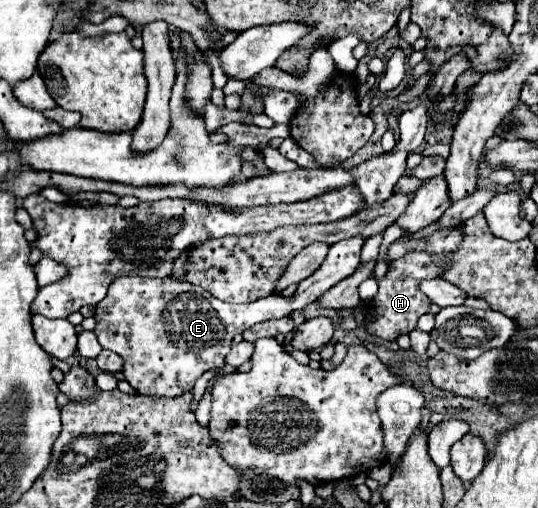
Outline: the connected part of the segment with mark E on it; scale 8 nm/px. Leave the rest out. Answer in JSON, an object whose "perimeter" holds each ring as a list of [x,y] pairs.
{"perimeter":[[[351,236],[335,242],[321,268],[305,278],[291,298],[271,294],[251,304],[227,304],[207,290],[167,278],[119,276],[113,280],[107,296],[95,310],[95,334],[103,348],[117,352],[123,358],[123,376],[137,394],[151,398],[173,398],[193,388],[195,380],[209,368],[223,366],[231,342],[237,334],[257,322],[289,316],[293,310],[305,308],[319,300],[323,292],[339,280],[351,276],[359,266],[363,236]]]}

